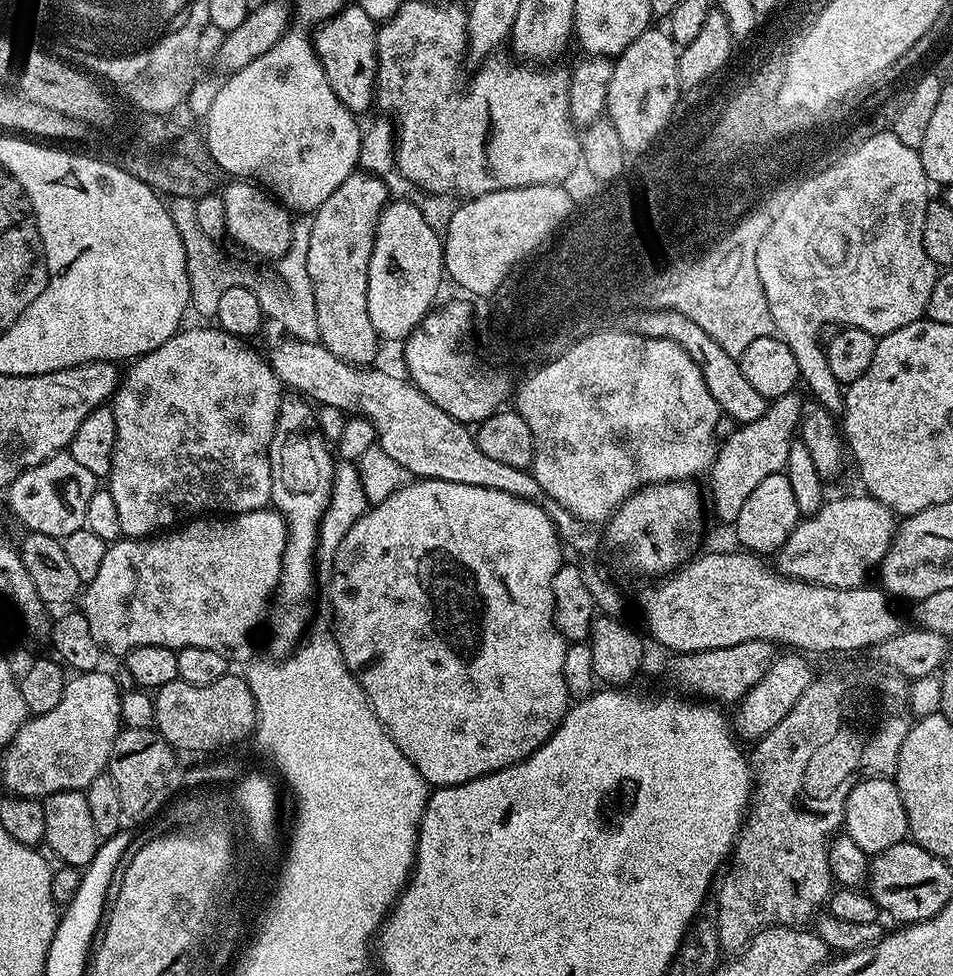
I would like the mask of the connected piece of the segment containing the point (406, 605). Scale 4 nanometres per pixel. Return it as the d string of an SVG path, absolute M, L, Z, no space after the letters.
M416 478L408 483L412 484L405 483L389 491L383 502L371 505L364 516L350 526L346 538L342 538L342 546L338 546L336 559L332 561L330 627L352 677L367 694L372 709L398 750L410 758L414 770L418 770L430 786L453 788L479 776L509 768L512 764L521 764L526 757L539 750L564 721L564 714L570 707L563 674L568 644L552 619L554 580L561 564L565 563L565 549L543 503L518 498L506 490L466 486L462 482Z

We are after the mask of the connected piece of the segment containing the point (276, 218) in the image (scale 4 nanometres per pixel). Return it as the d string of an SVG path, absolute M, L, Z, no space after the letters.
M244 178L231 181L228 189L223 189L224 231L227 239L233 240L240 248L261 256L264 260L276 262L287 252L291 240L293 213L279 200L273 198L263 187Z

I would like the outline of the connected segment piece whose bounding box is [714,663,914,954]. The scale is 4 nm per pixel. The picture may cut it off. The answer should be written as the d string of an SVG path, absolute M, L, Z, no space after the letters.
M856 664L853 668L840 668L837 672L826 673L825 676L817 675L812 684L806 686L806 694L802 694L802 698L798 698L798 702L794 702L794 710L790 710L790 714L786 714L786 718L782 718L782 722L778 722L778 726L774 726L774 730L770 730L770 734L755 741L753 748L756 749L750 752L754 777L752 802L748 814L744 818L744 824L740 828L740 835L736 837L736 847L730 857L732 869L729 870L728 877L724 881L722 881L723 879L719 881L719 884L721 883L720 897L717 898L716 904L720 909L714 913L720 947L725 953L735 954L741 951L751 942L752 937L764 928L790 928L807 925L807 920L811 921L825 907L828 897L834 891L830 858L828 857L828 841L841 831L846 810L846 798L850 794L850 790L854 790L854 786L860 780L873 780L879 776L895 777L902 742L906 742L908 729L914 723L913 717L910 715L910 681L907 676L903 676L895 668L872 664Z

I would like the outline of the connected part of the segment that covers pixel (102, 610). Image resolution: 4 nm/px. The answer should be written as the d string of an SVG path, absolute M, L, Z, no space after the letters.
M269 506L253 512L232 514L227 518L192 518L183 526L177 527L167 534L156 534L151 538L121 538L115 541L106 550L106 558L102 558L102 567L98 569L98 574L94 574L94 578L87 581L82 592L82 601L84 600L82 611L86 622L90 622L90 634L94 634L94 642L98 642L98 646L105 653L123 654L138 646L166 646L173 650L186 646L202 646L206 650L218 650L232 658L242 655L252 640L252 631L259 626L263 616L265 619L270 608L270 601L279 589L282 554L286 550L287 537L288 527L283 514Z

